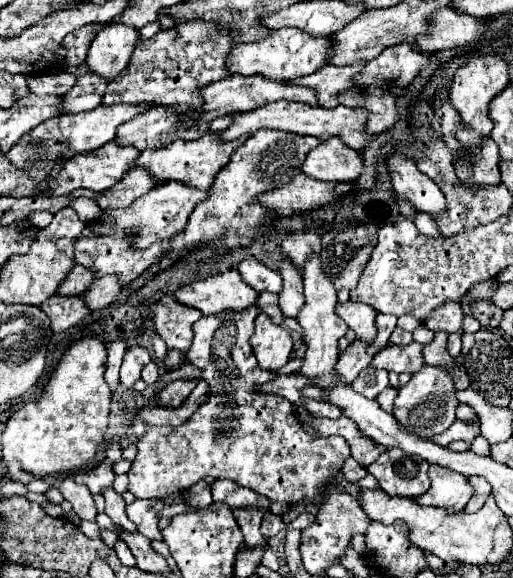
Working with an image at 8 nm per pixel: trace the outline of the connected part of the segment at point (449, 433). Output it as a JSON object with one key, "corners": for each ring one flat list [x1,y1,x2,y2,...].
{"corners":[[456,420,450,428,446,428,446,432,438,434,436,437,436,442,440,446,446,446,448,442,452,440,464,440,466,444,472,444,472,440,478,436,476,432,476,420,474,422,462,422,462,420]]}

